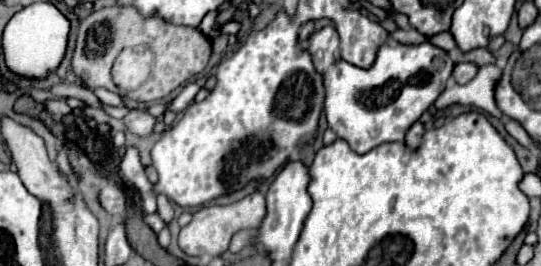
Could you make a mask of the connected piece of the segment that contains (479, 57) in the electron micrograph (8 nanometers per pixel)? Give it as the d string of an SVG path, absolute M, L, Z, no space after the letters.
M487 48L471 50L469 54L463 54L461 58L467 60L467 62L473 62L473 64L477 64L477 66L485 66L485 64L495 64L495 62L497 62L495 56L493 56L493 52L489 52Z

